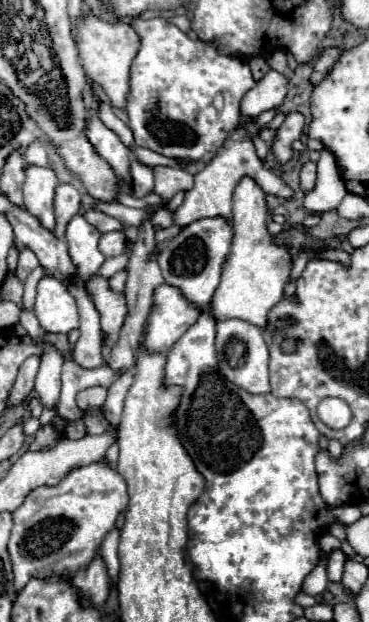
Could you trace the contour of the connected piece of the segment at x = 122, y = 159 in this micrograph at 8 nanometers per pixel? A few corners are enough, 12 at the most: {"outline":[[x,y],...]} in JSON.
{"outline":[[95,117],[87,141],[111,165],[123,191],[131,183],[129,149]]}

